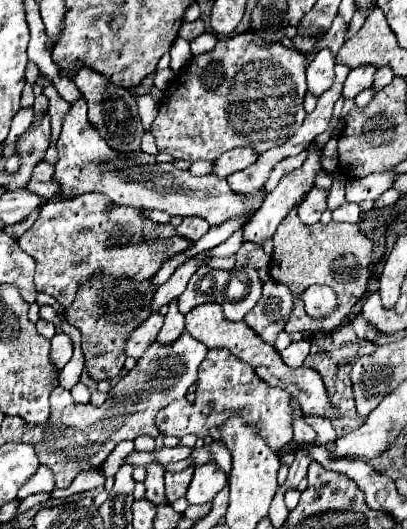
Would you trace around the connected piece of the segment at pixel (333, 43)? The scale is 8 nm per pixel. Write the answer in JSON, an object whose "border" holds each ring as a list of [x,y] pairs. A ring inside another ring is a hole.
{"border":[[[335,16],[333,20],[333,26],[327,30],[327,34],[323,34],[323,38],[315,44],[313,48],[313,54],[305,54],[305,66],[309,66],[309,62],[313,60],[313,56],[321,50],[321,48],[329,48],[333,54],[339,52],[339,48],[343,46],[343,38],[345,38],[345,32],[347,32],[347,26],[345,22],[341,20],[341,16]]]}

